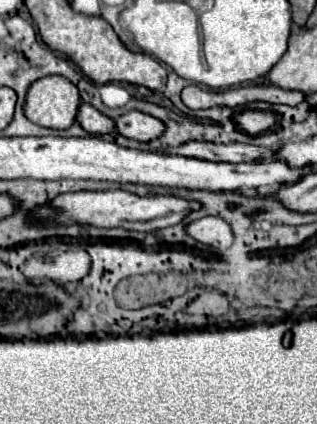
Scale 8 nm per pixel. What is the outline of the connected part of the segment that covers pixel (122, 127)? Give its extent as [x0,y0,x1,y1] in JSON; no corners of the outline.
[116,110,166,142]

